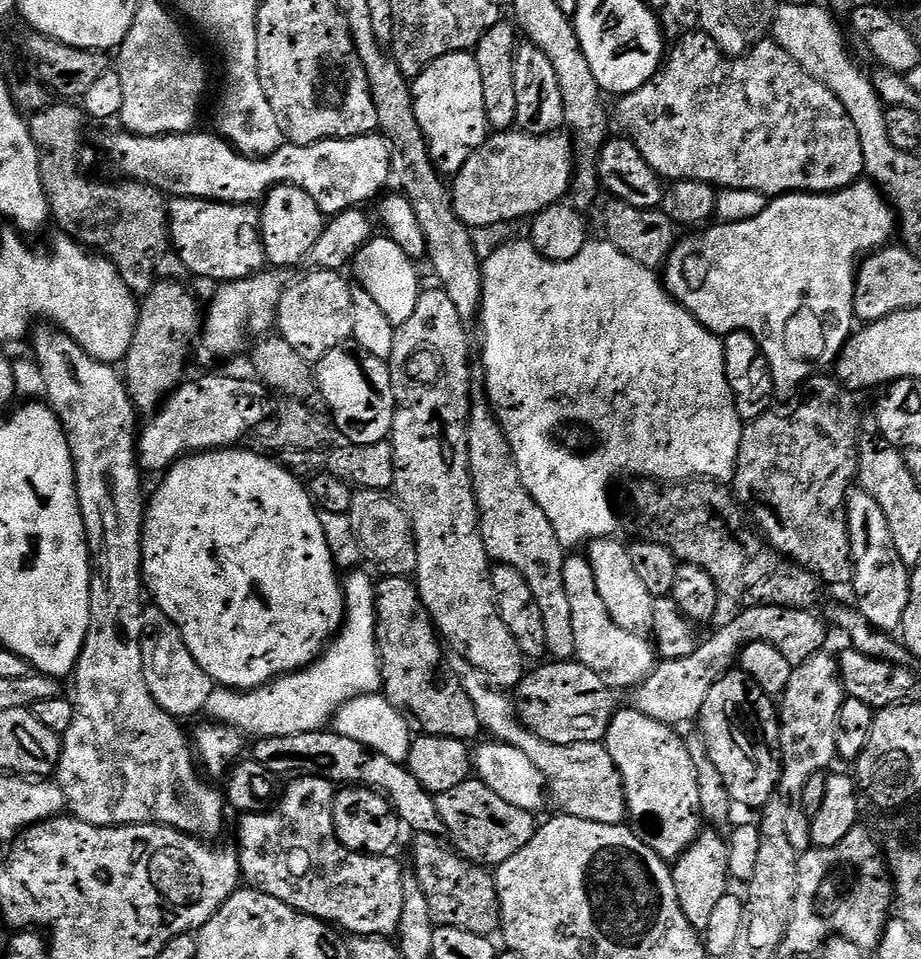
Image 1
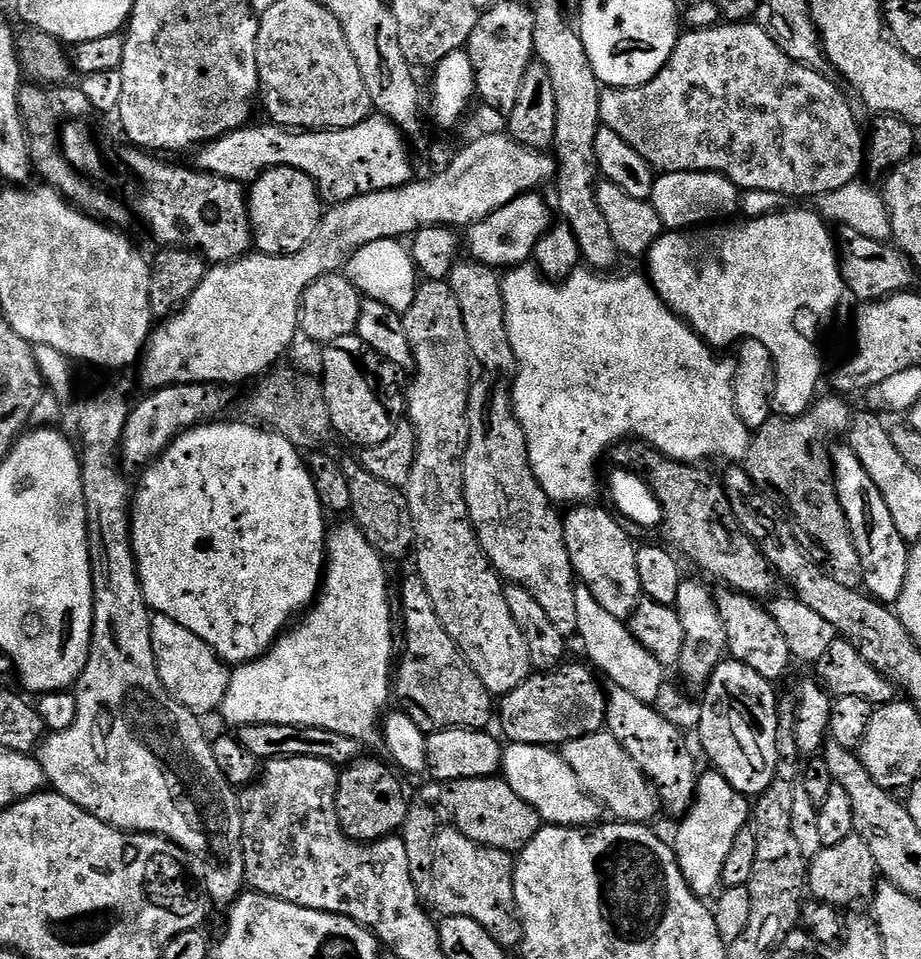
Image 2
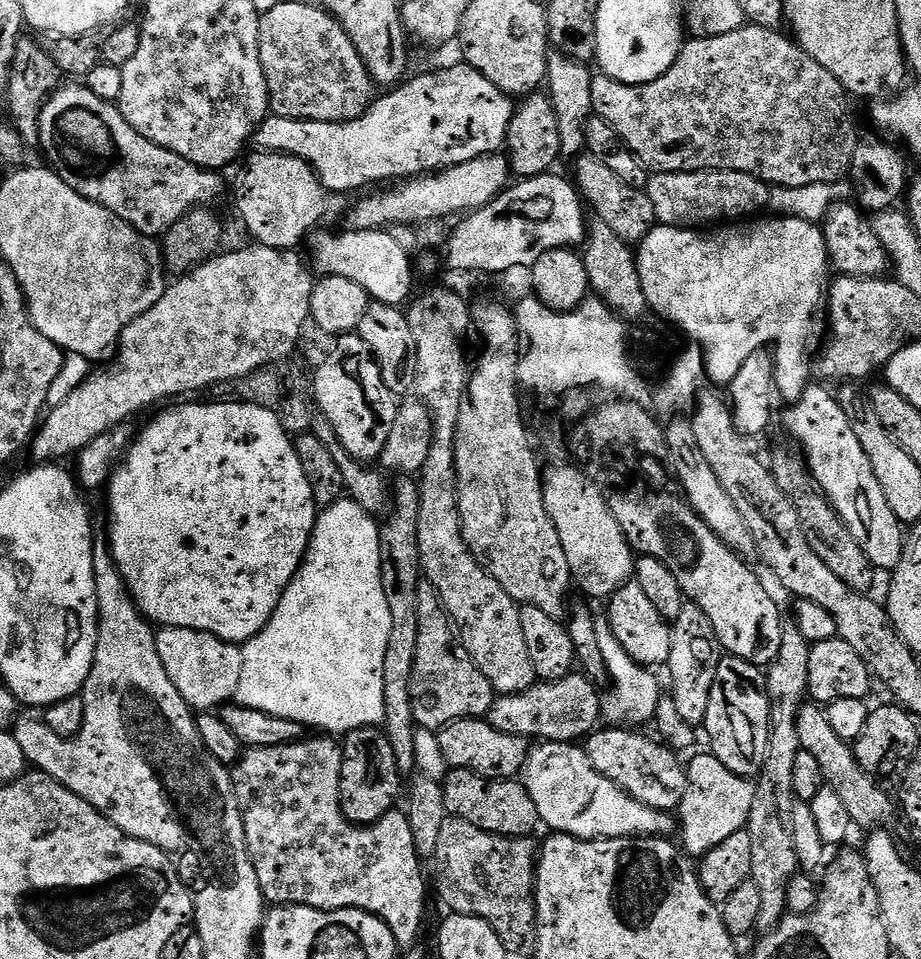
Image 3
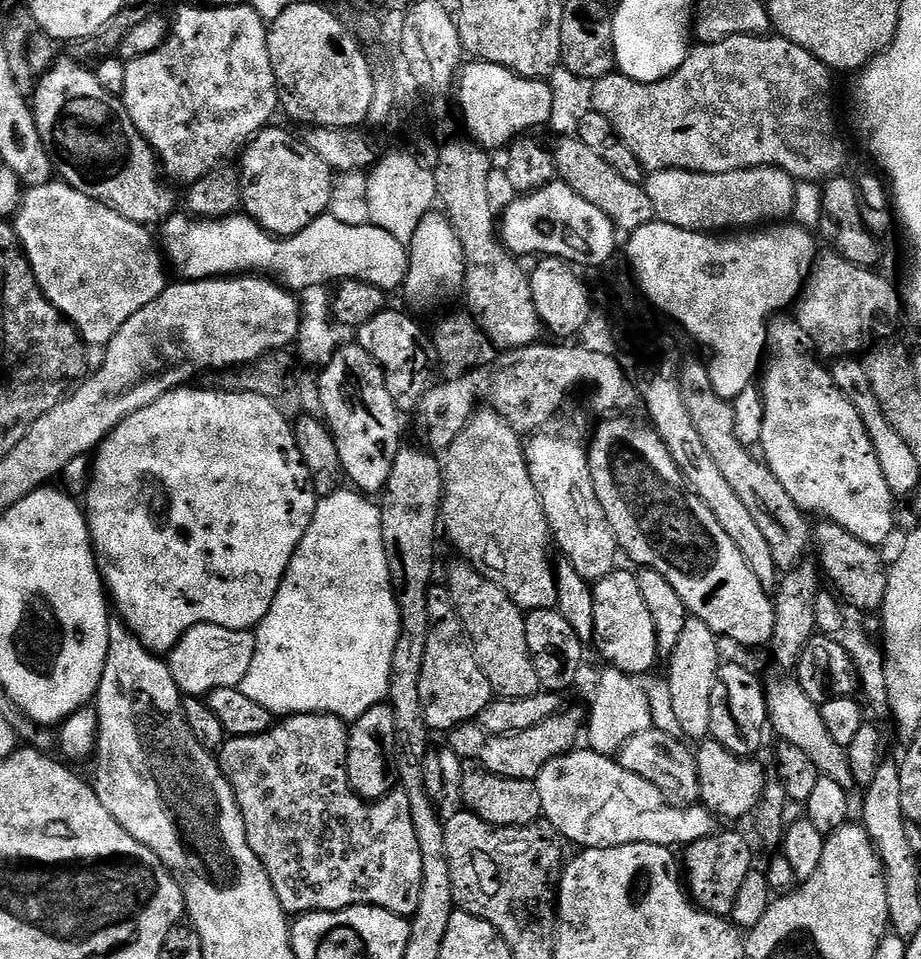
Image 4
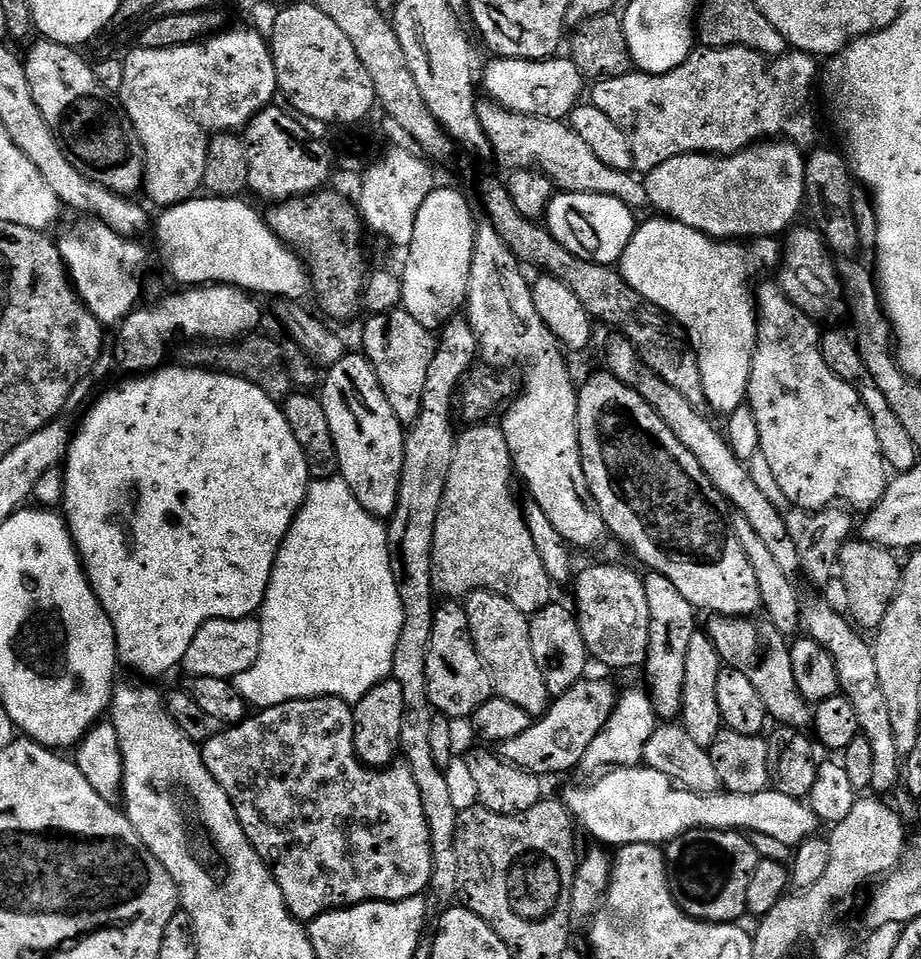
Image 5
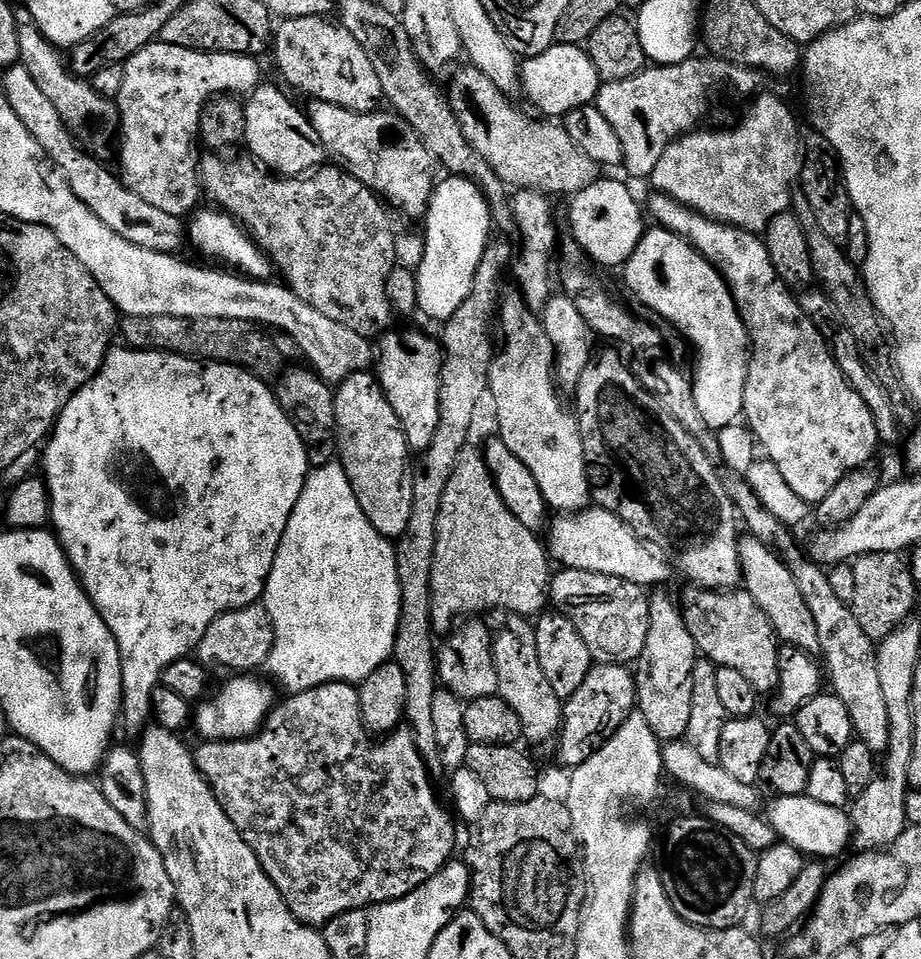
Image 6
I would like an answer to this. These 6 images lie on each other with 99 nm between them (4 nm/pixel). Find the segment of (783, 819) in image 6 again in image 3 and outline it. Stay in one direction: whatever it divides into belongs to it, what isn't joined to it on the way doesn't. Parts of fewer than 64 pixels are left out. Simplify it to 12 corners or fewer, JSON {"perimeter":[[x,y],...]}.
{"perimeter":[[572,742],[535,745],[522,783],[541,823],[580,840],[666,838]]}

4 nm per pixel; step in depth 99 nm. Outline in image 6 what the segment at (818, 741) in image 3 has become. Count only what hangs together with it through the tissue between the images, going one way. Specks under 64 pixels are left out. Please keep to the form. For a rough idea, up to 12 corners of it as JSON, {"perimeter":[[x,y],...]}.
{"perimeter":[[685,587],[696,651],[757,694],[780,681],[778,637],[743,590]]}

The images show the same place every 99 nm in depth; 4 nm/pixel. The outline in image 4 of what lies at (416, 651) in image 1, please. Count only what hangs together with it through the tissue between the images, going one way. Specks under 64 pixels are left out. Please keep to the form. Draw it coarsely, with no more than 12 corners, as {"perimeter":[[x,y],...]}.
{"perimeter":[[447,587],[428,589],[418,678],[425,725],[447,734],[494,693]]}

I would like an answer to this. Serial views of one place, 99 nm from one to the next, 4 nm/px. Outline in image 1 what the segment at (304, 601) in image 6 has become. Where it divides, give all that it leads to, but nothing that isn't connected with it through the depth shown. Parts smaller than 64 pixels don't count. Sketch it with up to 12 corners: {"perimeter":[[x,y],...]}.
{"perimeter":[[376,584],[342,587],[315,664],[260,688],[213,687],[204,712],[248,738],[319,732],[379,693]]}

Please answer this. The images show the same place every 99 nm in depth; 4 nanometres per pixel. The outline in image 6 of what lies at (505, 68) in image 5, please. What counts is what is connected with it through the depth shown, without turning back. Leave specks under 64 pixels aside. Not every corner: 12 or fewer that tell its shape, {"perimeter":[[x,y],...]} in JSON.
{"perimeter":[[553,44],[521,63],[523,95],[548,118],[595,103],[587,49]]}

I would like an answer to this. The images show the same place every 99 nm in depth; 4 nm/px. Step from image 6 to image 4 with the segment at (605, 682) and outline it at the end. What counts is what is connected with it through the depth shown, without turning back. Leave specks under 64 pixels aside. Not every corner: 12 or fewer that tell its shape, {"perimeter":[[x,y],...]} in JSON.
{"perimeter":[[561,711],[530,730],[490,734],[479,723],[447,733],[462,762],[535,781],[577,747],[586,712]]}

